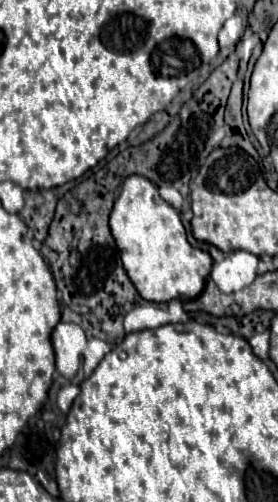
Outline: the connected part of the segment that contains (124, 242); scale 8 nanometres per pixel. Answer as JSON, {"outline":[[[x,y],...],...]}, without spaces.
{"outline":[[[132,174],[110,212],[110,232],[120,250],[120,260],[138,294],[150,302],[170,302],[172,298],[196,298],[212,270],[208,252],[190,246],[180,214],[158,194],[158,188],[144,176]]]}

